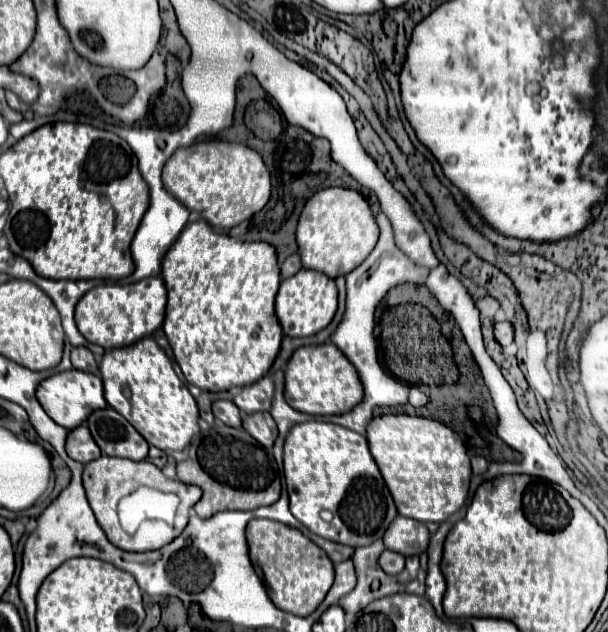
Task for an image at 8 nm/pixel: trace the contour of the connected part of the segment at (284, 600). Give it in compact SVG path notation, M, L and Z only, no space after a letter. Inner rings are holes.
M252 519L248 523L246 537L250 545L250 559L262 571L274 605L292 615L314 613L334 583L334 565L326 551L314 545L298 529L270 519Z

